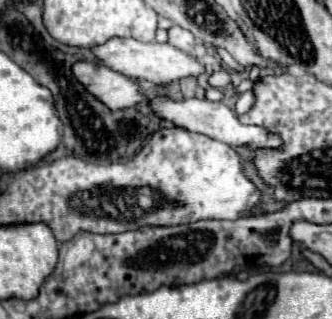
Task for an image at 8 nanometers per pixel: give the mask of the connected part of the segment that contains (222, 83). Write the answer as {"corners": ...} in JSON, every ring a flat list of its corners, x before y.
{"corners":[[231,69,213,71,211,77,209,77,209,85,211,85,211,87,217,87,217,89,225,89,225,87,231,85,231,75,233,75]]}

